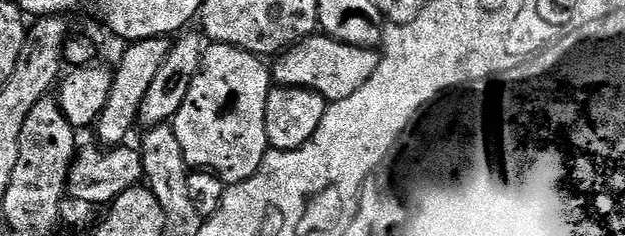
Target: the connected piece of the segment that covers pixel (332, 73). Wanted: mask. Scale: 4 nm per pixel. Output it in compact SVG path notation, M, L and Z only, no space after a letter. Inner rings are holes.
M314 34L286 48L271 64L271 80L283 88L306 88L318 92L327 102L346 100L379 71L381 57L372 48L339 42L324 34Z

